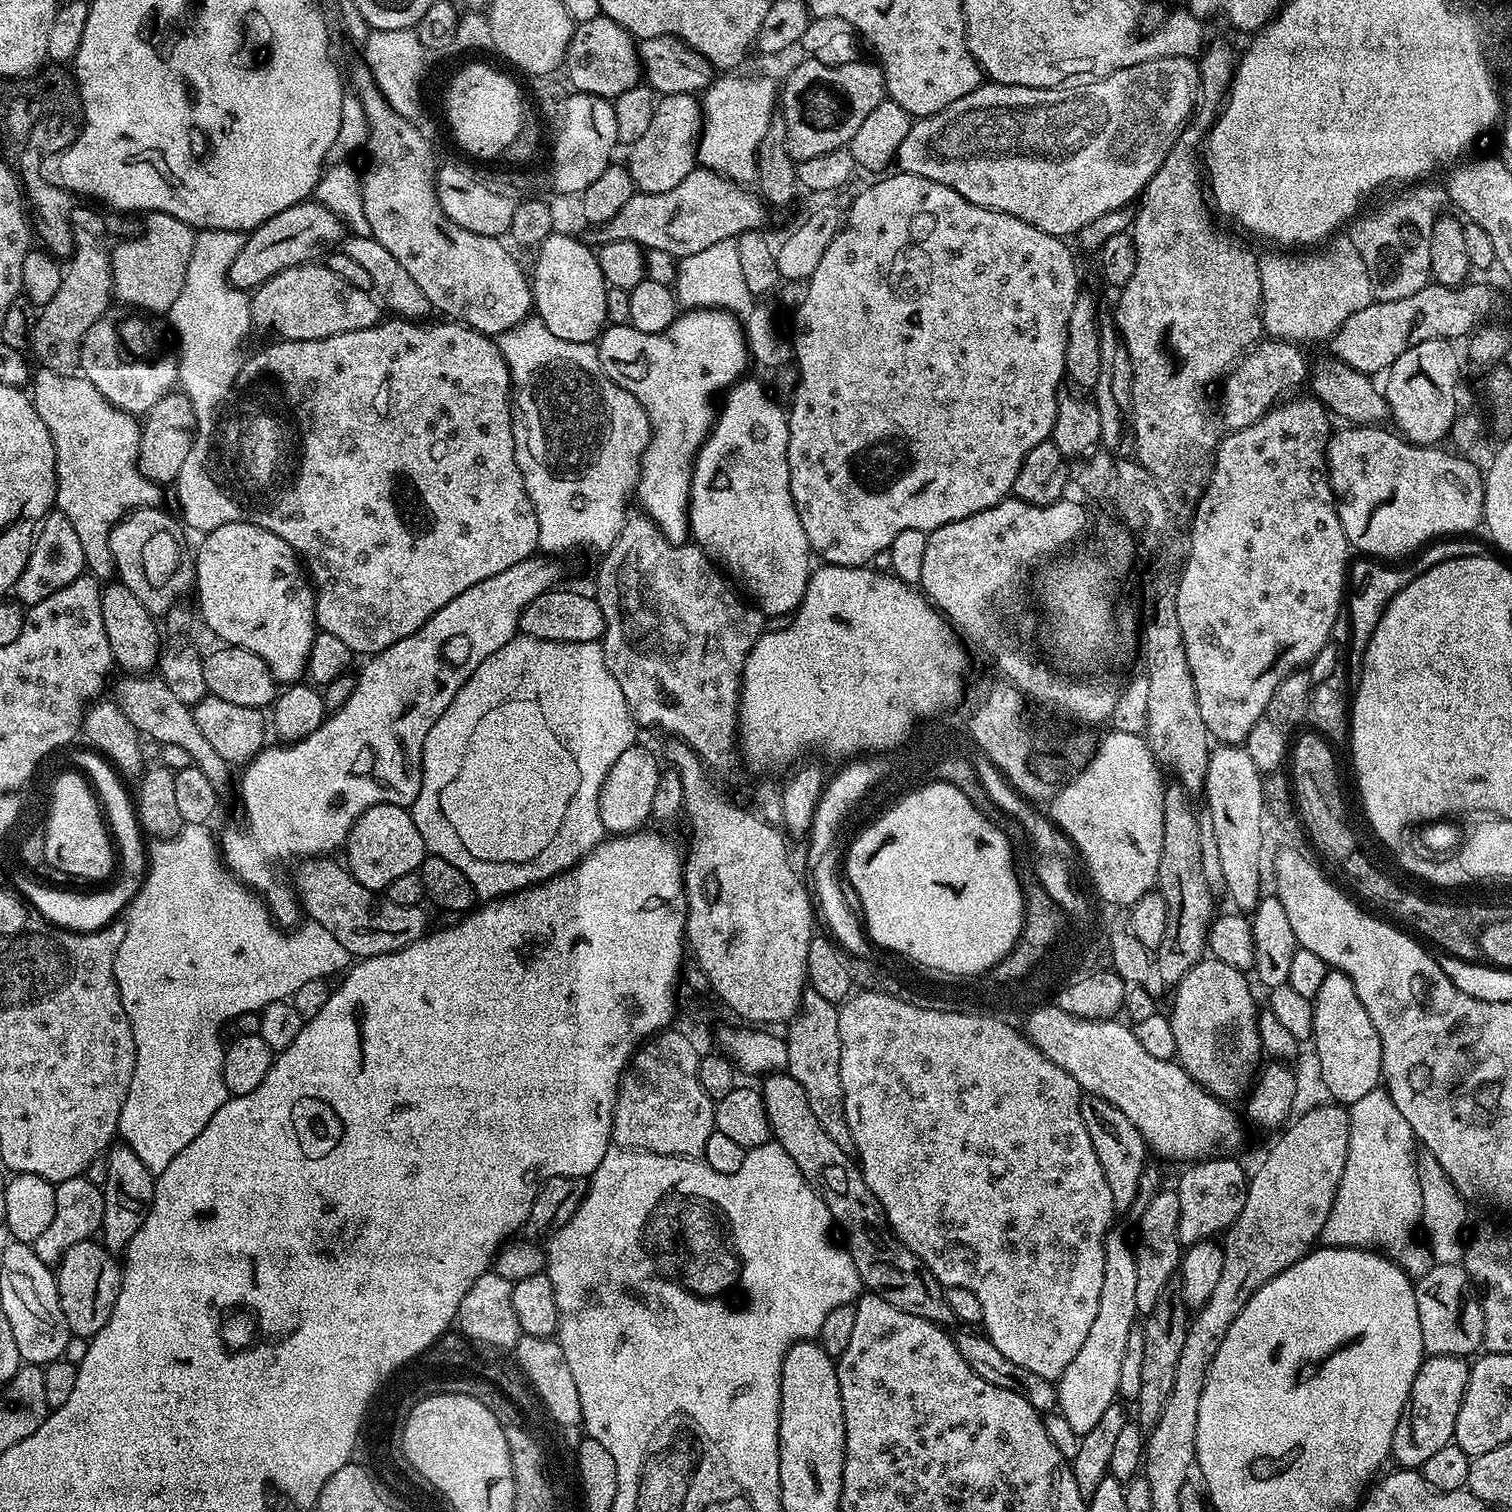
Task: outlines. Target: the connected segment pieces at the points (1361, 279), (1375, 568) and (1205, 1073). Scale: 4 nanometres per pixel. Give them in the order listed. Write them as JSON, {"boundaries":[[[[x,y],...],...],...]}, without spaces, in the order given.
{"boundaries":[[[[1337,234],[1331,237],[1324,250],[1321,256],[1280,254],[1284,256],[1259,257],[1262,278],[1260,316],[1269,337],[1289,342],[1335,337],[1354,310],[1362,310],[1362,306],[1372,303],[1370,276],[1350,236]]],[[[1437,538],[1424,545],[1419,552],[1413,552],[1403,562],[1377,562],[1372,558],[1360,558],[1350,568],[1350,575],[1346,580],[1346,613],[1351,632],[1350,643],[1347,645],[1348,662],[1346,661],[1347,679],[1355,682],[1360,679],[1360,664],[1364,661],[1364,651],[1368,645],[1368,639],[1374,634],[1378,626],[1380,616],[1386,610],[1386,606],[1415,576],[1420,576],[1426,570],[1438,566],[1447,560],[1462,558],[1463,556],[1485,555],[1483,548],[1476,538]]],[[[1205,958],[1199,960],[1197,964],[1190,969],[1189,972],[1180,979],[1179,984],[1175,985],[1174,991],[1176,992],[1172,996],[1172,1012],[1168,1016],[1168,1021],[1170,1026],[1174,1030],[1174,1042],[1176,1043],[1176,1054],[1175,1059],[1178,1061],[1181,1068],[1184,1068],[1188,1072],[1188,1076],[1195,1084],[1200,1085],[1204,1091],[1209,1092],[1211,1096],[1216,1097],[1218,1100],[1225,1102],[1233,1102],[1245,1095],[1251,1089],[1257,1075],[1258,1069],[1261,1067],[1262,1059],[1262,1049],[1260,1047],[1260,1035],[1258,1034],[1258,1007],[1256,1008],[1256,1000],[1252,997],[1252,988],[1248,985],[1248,980],[1243,971],[1234,966],[1226,966],[1226,962],[1221,960],[1214,960],[1211,958]]]]}

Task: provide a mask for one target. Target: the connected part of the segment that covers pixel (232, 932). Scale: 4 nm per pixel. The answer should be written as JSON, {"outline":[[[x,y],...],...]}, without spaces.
{"outline":[[[185,824],[177,836],[156,838],[147,845],[147,876],[144,884],[138,890],[136,897],[126,909],[126,938],[122,938],[122,946],[118,946],[118,954],[114,958],[114,978],[122,998],[122,1006],[130,1018],[130,1026],[134,1034],[134,1046],[136,1047],[136,1065],[134,1066],[134,1078],[130,1078],[130,1090],[126,1094],[126,1102],[120,1111],[120,1126],[118,1136],[123,1143],[138,1154],[142,1166],[153,1174],[159,1174],[206,1130],[206,1122],[225,1104],[230,1098],[230,1093],[224,1081],[224,1049],[225,1041],[220,1041],[220,1027],[233,1018],[244,1018],[248,1012],[259,1013],[270,1002],[275,1000],[288,1000],[300,989],[305,982],[311,980],[328,980],[332,975],[343,973],[349,967],[350,957],[346,946],[334,938],[323,926],[311,922],[297,923],[291,930],[285,930],[272,919],[272,913],[268,905],[257,893],[253,892],[247,884],[237,880],[228,871],[221,853],[218,851],[218,840],[212,837],[211,827],[202,824]]]}

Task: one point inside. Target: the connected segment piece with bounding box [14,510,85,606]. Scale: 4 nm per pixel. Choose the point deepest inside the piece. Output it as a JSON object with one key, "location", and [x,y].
{"location":[56,559]}

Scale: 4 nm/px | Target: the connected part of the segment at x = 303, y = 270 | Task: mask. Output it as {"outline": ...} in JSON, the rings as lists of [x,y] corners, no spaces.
{"outline":[[[320,262],[283,268],[259,284],[250,299],[253,325],[257,329],[265,328],[268,332],[276,331],[275,335],[282,340],[334,338],[334,334],[366,330],[379,324],[382,319],[381,305],[372,292],[350,286],[346,278],[338,278],[332,268]]]}

